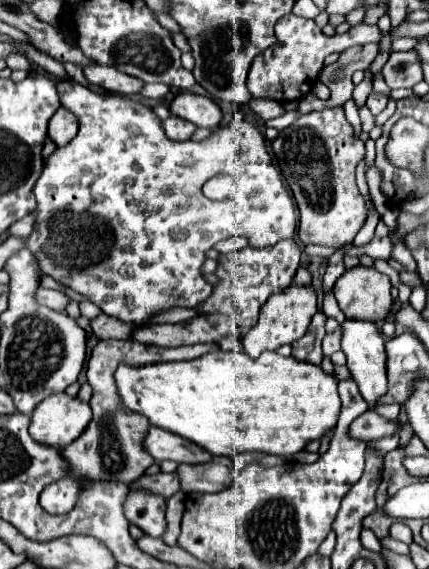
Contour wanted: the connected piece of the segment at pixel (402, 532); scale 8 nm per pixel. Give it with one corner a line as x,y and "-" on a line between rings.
395,522
391,526
391,538
399,540
399,542
405,542
405,544
413,542
413,534
411,534
411,530
403,522

